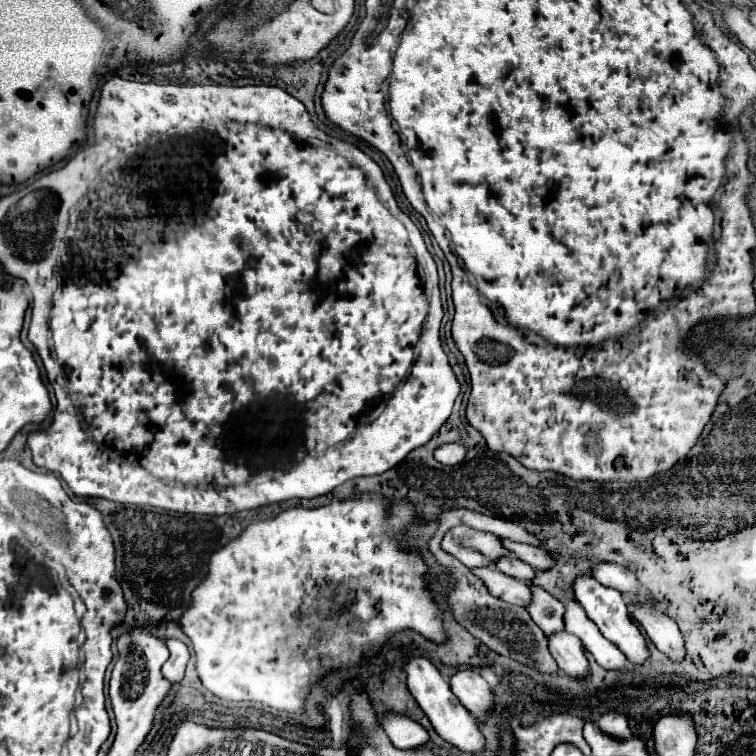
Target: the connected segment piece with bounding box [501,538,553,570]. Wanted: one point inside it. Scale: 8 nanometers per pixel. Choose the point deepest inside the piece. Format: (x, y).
(537, 557)

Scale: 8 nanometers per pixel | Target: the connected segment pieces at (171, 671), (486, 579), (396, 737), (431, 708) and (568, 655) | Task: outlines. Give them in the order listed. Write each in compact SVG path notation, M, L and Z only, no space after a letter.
M169 638L165 644L167 644L171 656L169 656L169 660L163 664L163 676L175 684L175 682L179 682L179 680L183 678L183 674L185 674L185 666L187 666L187 662L189 662L189 650L187 650L187 646L185 646L181 640Z
M495 566L473 568L473 574L487 586L491 596L501 598L509 604L517 604L517 606L525 606L529 602L529 586L521 580L505 576Z
M393 710L385 712L381 726L387 732L391 744L397 748L403 748L403 750L405 748L419 748L429 742L427 730L417 720L405 716L401 712L393 712Z
M413 656L405 662L403 666L403 672L407 676L407 688L409 692L413 694L413 698L417 700L417 704L421 706L421 710L427 714L427 718L431 720L435 732L451 742L453 746L457 746L459 750L465 750L465 752L479 752L485 744L479 728L477 728L477 720L459 704L459 700L453 696L451 688L449 688L449 682L441 678L439 670L433 666L433 662L429 662L427 658L423 656Z
M555 632L547 636L547 640L549 640L549 652L553 654L559 670L579 678L589 674L589 664L583 646L575 636L569 636L567 632Z

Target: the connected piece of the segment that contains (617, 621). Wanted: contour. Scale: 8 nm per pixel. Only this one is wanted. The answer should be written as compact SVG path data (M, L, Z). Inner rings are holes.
M583 574L583 576L575 578L575 582L573 582L573 592L575 592L575 600L585 608L587 616L597 624L597 628L603 632L603 636L605 636L607 640L611 640L613 644L619 646L619 650L629 658L629 662L641 664L641 662L647 660L649 652L647 652L645 638L641 636L639 628L631 622L629 612L627 612L627 604L625 604L625 598L623 598L621 592L599 584L599 582L597 582L593 576L589 576L589 574Z

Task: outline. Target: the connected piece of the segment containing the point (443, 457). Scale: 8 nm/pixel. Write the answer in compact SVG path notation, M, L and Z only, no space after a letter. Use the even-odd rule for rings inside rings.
M453 442L453 444L441 444L441 446L437 446L435 454L437 454L437 460L441 464L453 466L453 464L459 464L465 458L465 446L457 444L457 442Z

